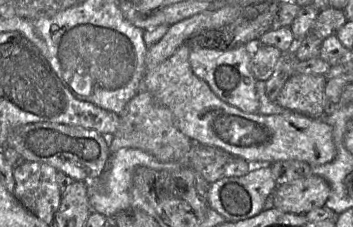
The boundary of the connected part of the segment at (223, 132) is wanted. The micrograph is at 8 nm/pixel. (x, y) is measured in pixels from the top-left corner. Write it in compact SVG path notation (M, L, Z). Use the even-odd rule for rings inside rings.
M183 44L164 62L153 68L146 68L142 89L149 92L159 103L171 110L179 130L193 142L214 146L230 154L241 157L252 165L270 165L279 161L297 160L311 166L332 162L336 156L333 129L324 119L313 119L304 115L286 112L276 115L247 113L221 100L209 85L197 77L190 66L188 44Z

